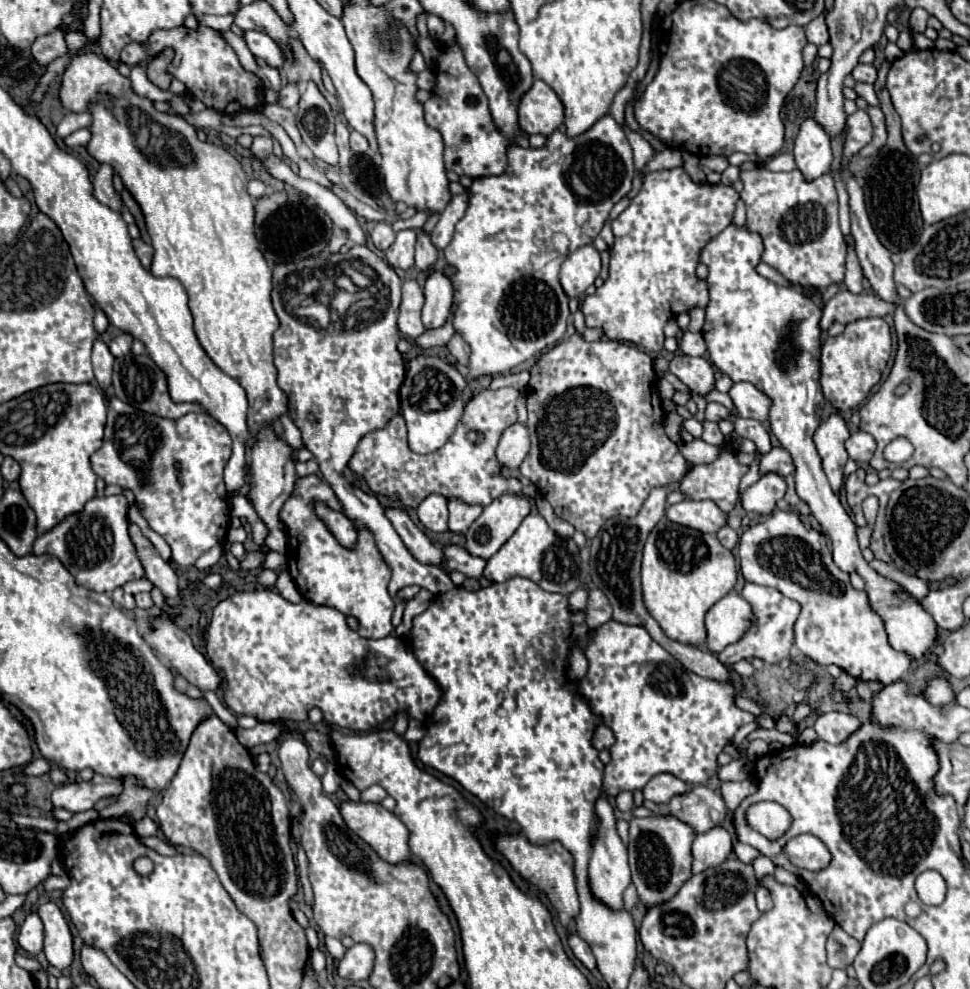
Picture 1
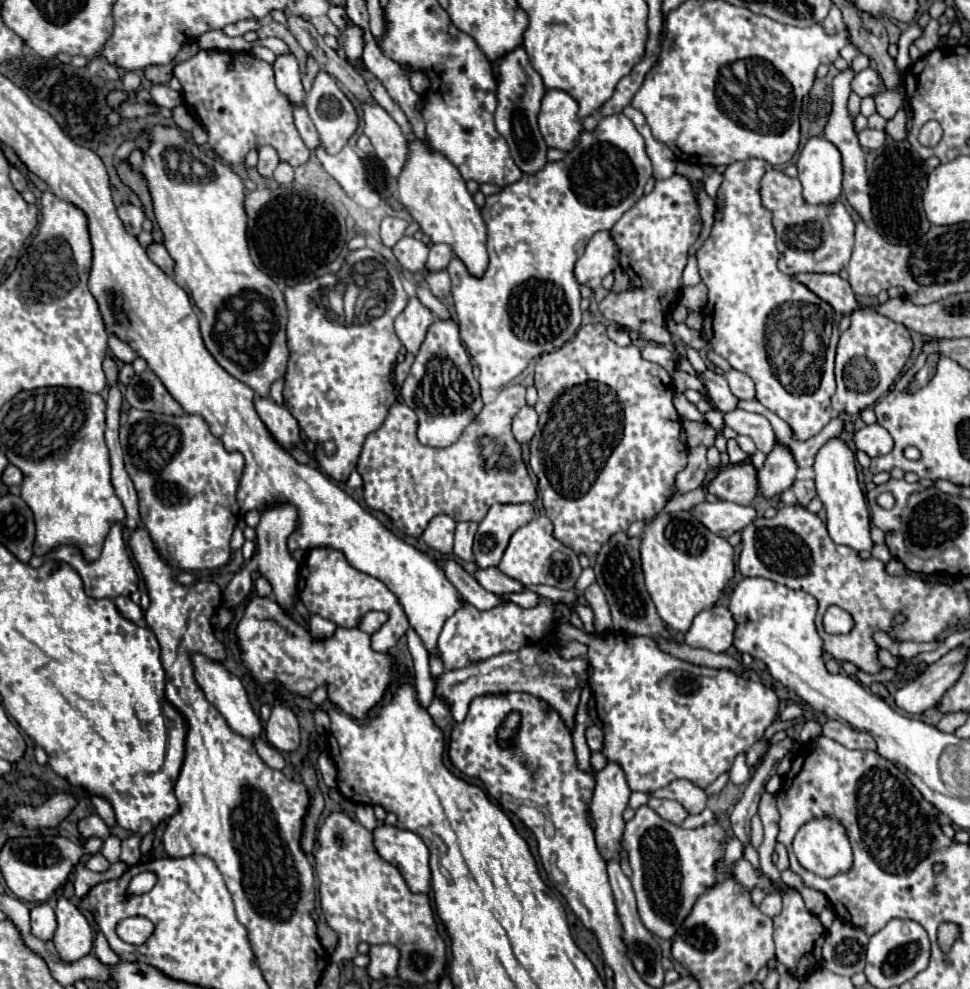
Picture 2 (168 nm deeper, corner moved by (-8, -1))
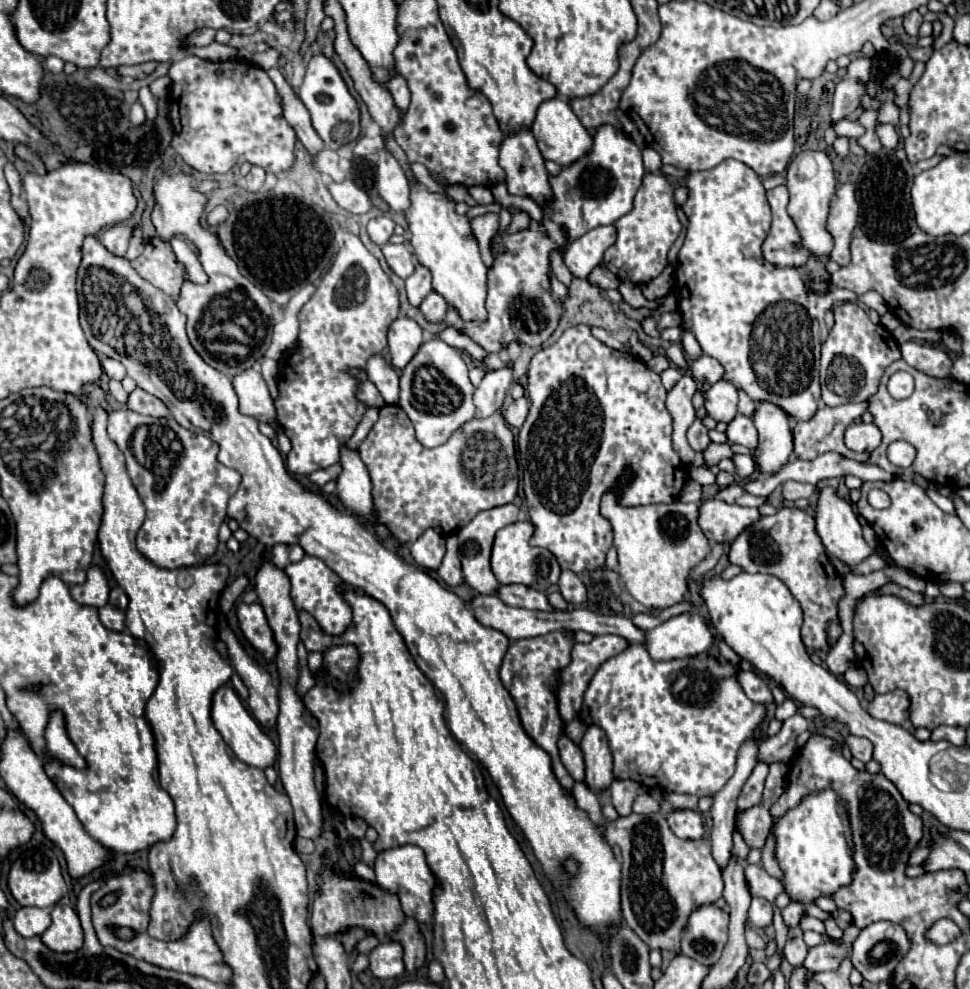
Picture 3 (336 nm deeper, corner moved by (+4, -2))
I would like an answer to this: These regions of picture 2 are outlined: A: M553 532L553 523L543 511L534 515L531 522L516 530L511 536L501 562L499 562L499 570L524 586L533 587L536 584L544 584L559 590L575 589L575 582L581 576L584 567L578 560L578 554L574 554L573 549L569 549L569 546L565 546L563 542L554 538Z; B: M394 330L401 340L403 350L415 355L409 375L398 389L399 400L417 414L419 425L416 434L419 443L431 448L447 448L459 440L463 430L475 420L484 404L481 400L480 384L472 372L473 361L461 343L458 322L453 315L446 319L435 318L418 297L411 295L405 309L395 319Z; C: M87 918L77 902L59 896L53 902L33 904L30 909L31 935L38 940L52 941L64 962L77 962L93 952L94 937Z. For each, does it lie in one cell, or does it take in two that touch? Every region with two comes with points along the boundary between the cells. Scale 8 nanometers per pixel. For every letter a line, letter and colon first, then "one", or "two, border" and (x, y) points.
A: one
B: two, border (435, 318), (428, 326), (416, 355)
C: two, border (53, 902), (56, 927), (52, 940)

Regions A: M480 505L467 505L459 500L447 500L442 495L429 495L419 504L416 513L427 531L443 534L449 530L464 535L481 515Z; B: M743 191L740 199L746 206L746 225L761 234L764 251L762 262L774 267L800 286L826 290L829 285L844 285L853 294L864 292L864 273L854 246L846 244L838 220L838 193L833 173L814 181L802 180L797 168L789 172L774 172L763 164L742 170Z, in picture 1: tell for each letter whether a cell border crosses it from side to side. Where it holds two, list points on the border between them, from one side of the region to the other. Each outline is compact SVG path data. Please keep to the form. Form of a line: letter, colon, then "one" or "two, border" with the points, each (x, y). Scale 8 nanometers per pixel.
A: two, border (448, 500), (448, 515), (448, 529)
B: two, border (847, 245), (845, 247), (843, 284)

